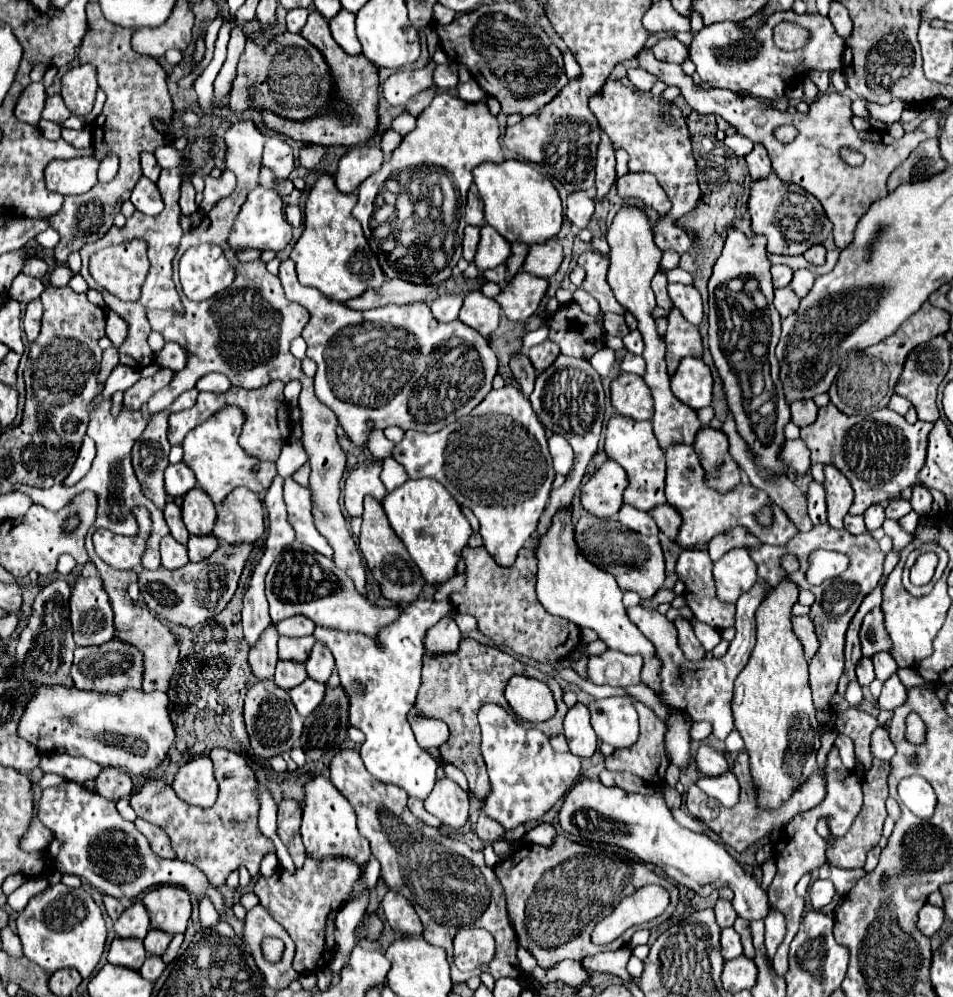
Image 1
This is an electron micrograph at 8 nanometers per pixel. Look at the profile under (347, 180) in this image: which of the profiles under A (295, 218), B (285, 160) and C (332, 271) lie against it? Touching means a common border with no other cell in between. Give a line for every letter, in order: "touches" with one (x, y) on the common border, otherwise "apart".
A: apart
B: apart
C: touches (339, 190)

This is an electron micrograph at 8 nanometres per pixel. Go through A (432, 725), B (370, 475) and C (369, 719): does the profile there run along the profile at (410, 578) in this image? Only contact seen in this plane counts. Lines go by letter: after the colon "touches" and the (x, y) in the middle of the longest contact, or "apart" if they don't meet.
A: apart
B: touches (363, 501)
C: touches (409, 602)

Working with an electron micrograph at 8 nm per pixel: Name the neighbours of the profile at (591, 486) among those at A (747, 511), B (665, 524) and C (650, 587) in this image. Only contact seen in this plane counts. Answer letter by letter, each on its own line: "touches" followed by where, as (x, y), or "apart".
A: apart
B: apart
C: touches (601, 516)

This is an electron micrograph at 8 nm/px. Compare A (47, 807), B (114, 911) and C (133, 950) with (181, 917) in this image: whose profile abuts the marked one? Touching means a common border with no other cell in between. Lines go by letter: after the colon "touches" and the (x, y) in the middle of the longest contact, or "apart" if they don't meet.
A: touches (162, 885)
B: apart
C: apart

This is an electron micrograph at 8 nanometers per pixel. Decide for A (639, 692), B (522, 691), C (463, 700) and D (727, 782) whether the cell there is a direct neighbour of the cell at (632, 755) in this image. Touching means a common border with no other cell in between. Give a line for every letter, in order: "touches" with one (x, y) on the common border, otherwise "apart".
A: touches (651, 710)
B: apart
C: apart
D: apart

